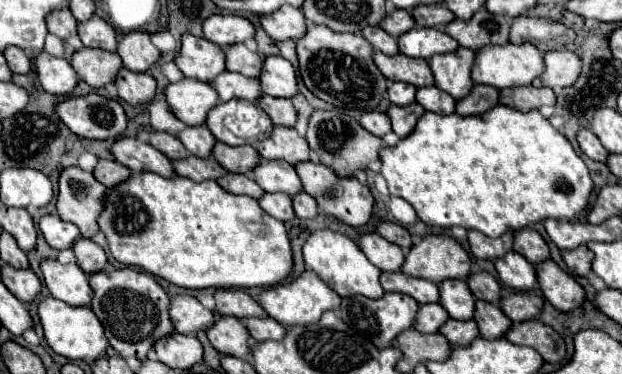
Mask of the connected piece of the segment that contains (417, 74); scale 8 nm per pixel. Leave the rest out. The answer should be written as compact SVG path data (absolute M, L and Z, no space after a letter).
M381 51L373 53L373 61L377 69L391 81L403 81L415 87L431 87L433 75L429 63L423 59L413 59L403 53L383 55Z

